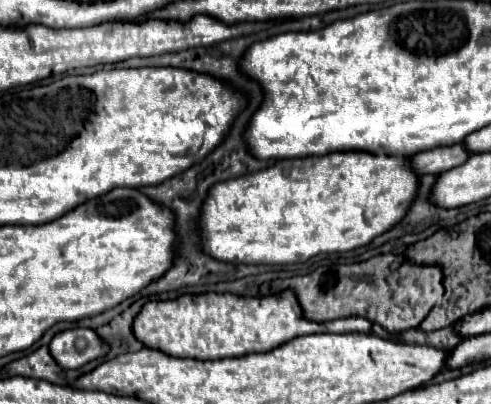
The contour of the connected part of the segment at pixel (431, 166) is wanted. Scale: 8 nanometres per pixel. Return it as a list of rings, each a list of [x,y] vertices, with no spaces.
[[[461,144],[455,146],[441,146],[439,150],[425,150],[419,154],[413,154],[409,158],[411,170],[421,176],[421,174],[439,174],[445,170],[451,170],[459,164],[463,164],[469,158],[465,148]]]

